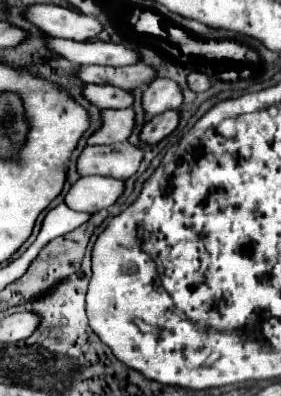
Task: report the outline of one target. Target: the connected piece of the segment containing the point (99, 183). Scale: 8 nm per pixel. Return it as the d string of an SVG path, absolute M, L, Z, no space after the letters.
M94 175L94 177L80 177L66 195L66 205L74 211L88 211L98 213L108 209L118 201L124 193L126 183L122 179Z

